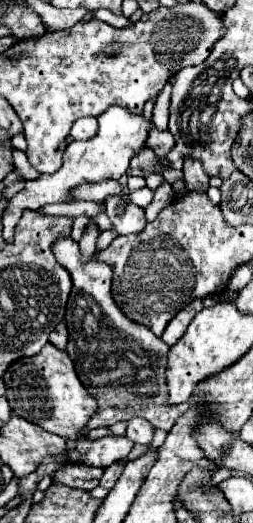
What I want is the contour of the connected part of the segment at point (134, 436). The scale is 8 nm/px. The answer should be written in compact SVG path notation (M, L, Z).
M134 417L134 419L126 421L126 437L132 439L134 443L142 443L142 445L150 443L152 433L154 433L154 427L150 425L150 421L146 421L142 417Z

